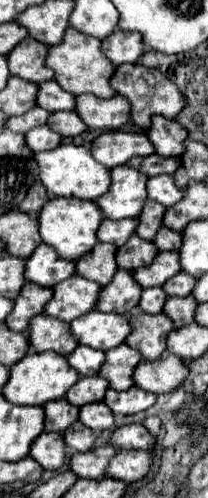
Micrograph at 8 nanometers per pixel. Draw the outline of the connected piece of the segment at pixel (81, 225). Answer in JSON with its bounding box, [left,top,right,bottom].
[38,197,102,261]

